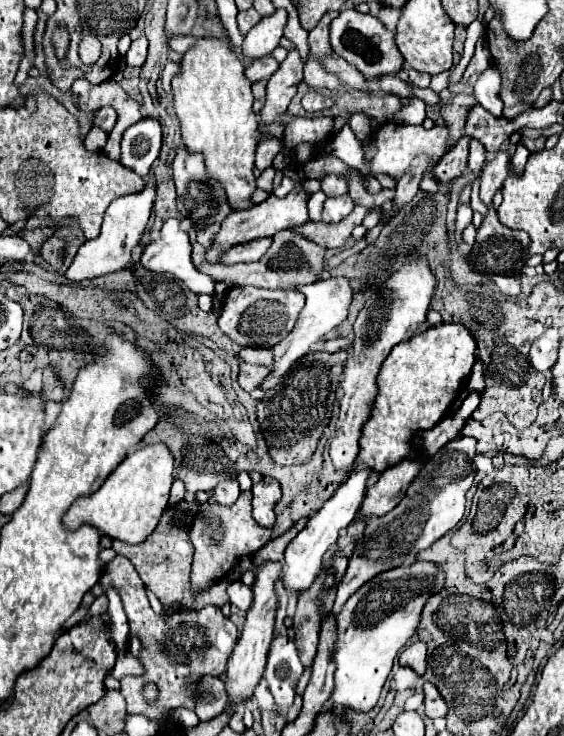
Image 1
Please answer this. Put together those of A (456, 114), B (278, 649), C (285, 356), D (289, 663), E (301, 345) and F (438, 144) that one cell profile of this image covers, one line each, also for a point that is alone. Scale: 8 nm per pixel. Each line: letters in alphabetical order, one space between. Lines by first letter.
A
B D
C E
F

